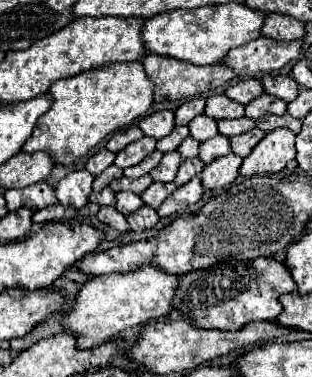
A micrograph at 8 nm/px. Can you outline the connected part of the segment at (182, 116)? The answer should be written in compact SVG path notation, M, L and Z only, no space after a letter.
M194 98L194 100L186 100L182 106L178 106L176 110L176 126L186 126L194 116L204 114L204 106L206 100L204 98Z

